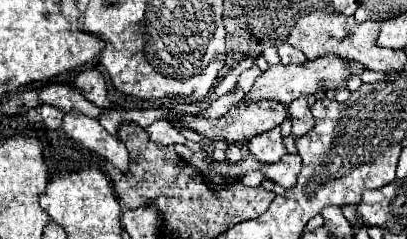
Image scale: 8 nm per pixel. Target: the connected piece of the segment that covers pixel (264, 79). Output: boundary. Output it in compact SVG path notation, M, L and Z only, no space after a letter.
M326 54L318 60L308 60L306 64L302 66L270 66L266 72L262 72L254 84L252 84L252 90L248 94L244 94L244 104L256 104L256 102L262 102L262 100L274 100L274 102L280 102L284 106L288 106L292 100L296 100L298 96L306 94L306 96L312 96L316 94L318 90L336 90L336 88L344 88L346 86L346 78L350 76L348 68L346 68L346 60L340 60L336 58L336 54Z

